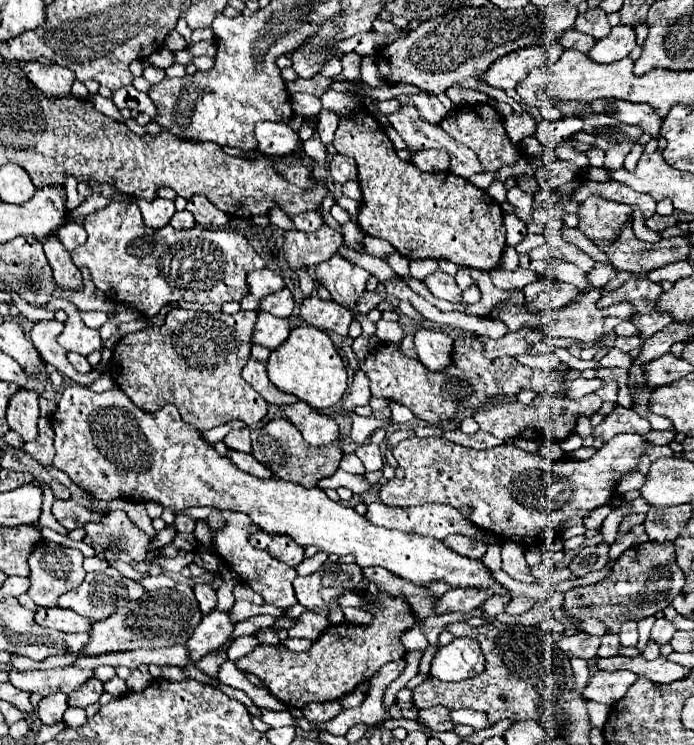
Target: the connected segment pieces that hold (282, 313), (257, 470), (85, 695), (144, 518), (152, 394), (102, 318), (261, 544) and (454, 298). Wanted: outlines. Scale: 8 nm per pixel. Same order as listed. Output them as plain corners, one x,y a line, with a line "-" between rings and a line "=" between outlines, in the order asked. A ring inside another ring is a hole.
284,287
276,293
270,293
266,299
262,299
262,303
258,307
258,311
268,311
278,317
290,317
292,309
294,309
294,297
288,287
=
228,449
228,451
226,451
226,457
228,457
238,469
242,469
242,471
254,475
254,477
272,477
272,471
266,469
262,463
258,463
252,453
240,453
240,451
=
98,679
86,681
84,685
80,685
80,689
76,689
76,693
70,695
68,705
74,705
74,707
86,707
86,705
90,705
90,703
96,703
96,701
100,699
102,693
104,693
102,681
98,681
=
119,498
110,502
98,501
96,509
100,509
102,514
114,510
122,510
127,513
135,525
144,531
151,539
153,539
157,532
152,526
152,519
148,516
145,505
142,502
135,502
125,498
=
172,309
166,315
164,325
128,333
116,343
114,355
108,363
110,373
138,409
152,413
168,403
176,405
184,421
188,421
194,429
204,431
210,429
210,423
228,423
234,419
258,423
266,415
268,403
240,375
252,349
252,329
256,325
256,317
256,311
242,309
236,315
226,315
222,311
208,313
194,309
=
98,311
80,313
80,315
82,315
82,321
86,323
86,327
92,327
92,329
100,329
108,321
108,315
106,313
98,313
=
258,531
256,535
250,537
250,543
256,549
268,551
274,559
278,559
278,561
282,561
282,563
286,563
290,567
296,567
304,559
302,547
296,545
296,541
292,541
288,537
272,537
270,533
=
436,269
434,273
430,273
430,275
424,279
424,283
426,283
428,291
430,291
434,297
468,307
468,305
462,301
462,289
458,287
456,279
454,279
452,275
444,273
442,269

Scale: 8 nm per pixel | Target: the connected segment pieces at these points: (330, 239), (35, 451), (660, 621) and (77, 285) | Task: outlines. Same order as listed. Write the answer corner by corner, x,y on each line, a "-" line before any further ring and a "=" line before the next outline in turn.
322,225
314,233
288,231
284,243
284,255
292,269
300,269
302,265
318,265
332,257
342,245
342,233
334,231
328,225
=
40,417
40,423
38,423
38,441
34,443
26,443
24,445
24,451
30,453
34,459
42,461
44,465
52,465
52,461
55,454
54,447
54,431
52,431
52,425
50,425
50,419
48,417
=
658,617
652,631
650,631
650,639
658,645
664,645
664,643
670,643
672,635
674,635
674,625
666,619
666,617
=
50,237
44,241
44,251
54,273
54,281
56,285
60,285
60,289
68,289
68,291
84,289
80,269
72,263
70,253
64,249
64,245
56,237

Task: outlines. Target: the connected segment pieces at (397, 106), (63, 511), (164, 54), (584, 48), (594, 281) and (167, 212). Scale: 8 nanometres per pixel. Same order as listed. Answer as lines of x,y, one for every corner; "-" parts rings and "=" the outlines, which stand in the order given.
394,97
394,99
386,99
386,101
380,101
380,105
378,105
378,111
382,111
384,115
392,115
392,113
396,113
396,111
400,111
404,105
=
68,499
68,501
54,501
52,513
54,513
54,517
58,519
58,523
60,523
62,527
66,527
68,531
78,529
78,527
84,527
86,523
98,521
98,519
102,517
100,513
90,511
90,509
84,509
82,505
74,503
72,499
=
158,49
156,53
152,53
152,57
148,57
148,61
150,61
150,65
154,65
154,67
160,67
160,69
166,69
168,65
172,65
174,63
174,57
172,57
172,53
168,51
168,49
=
568,31
568,33
564,33
564,37
560,37
560,43
564,49
576,49
580,53
588,53
592,49
592,45
596,43
596,39
586,33
580,33
580,31
=
596,261
596,267
592,271
586,273
586,281
592,289
604,289
612,279
616,279
620,271
616,267
612,267
610,263
600,263
=
136,199
140,211
142,211
142,219
144,219
144,225
150,227
150,229
160,229
164,225
168,225
168,221
172,219
172,213
176,213
176,207
174,207
174,201
170,199
152,199
152,201
146,201
146,199

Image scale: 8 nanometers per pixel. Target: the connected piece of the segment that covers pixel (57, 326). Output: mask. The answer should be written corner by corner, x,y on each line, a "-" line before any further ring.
56,319
38,321
38,323
34,323
34,327
32,327
32,331
30,331
30,341
34,343
34,347
38,349
40,357
42,357
48,365
56,367
62,375
68,375
74,383
78,383
78,385
82,385
82,387
88,387
88,385
94,383
102,373
94,367
92,373
82,375
82,373
78,373
78,371
70,365
70,361
66,359
66,351
60,349
60,345
58,345
58,341
56,341
56,337
60,335
62,329
64,329
64,323
56,321

